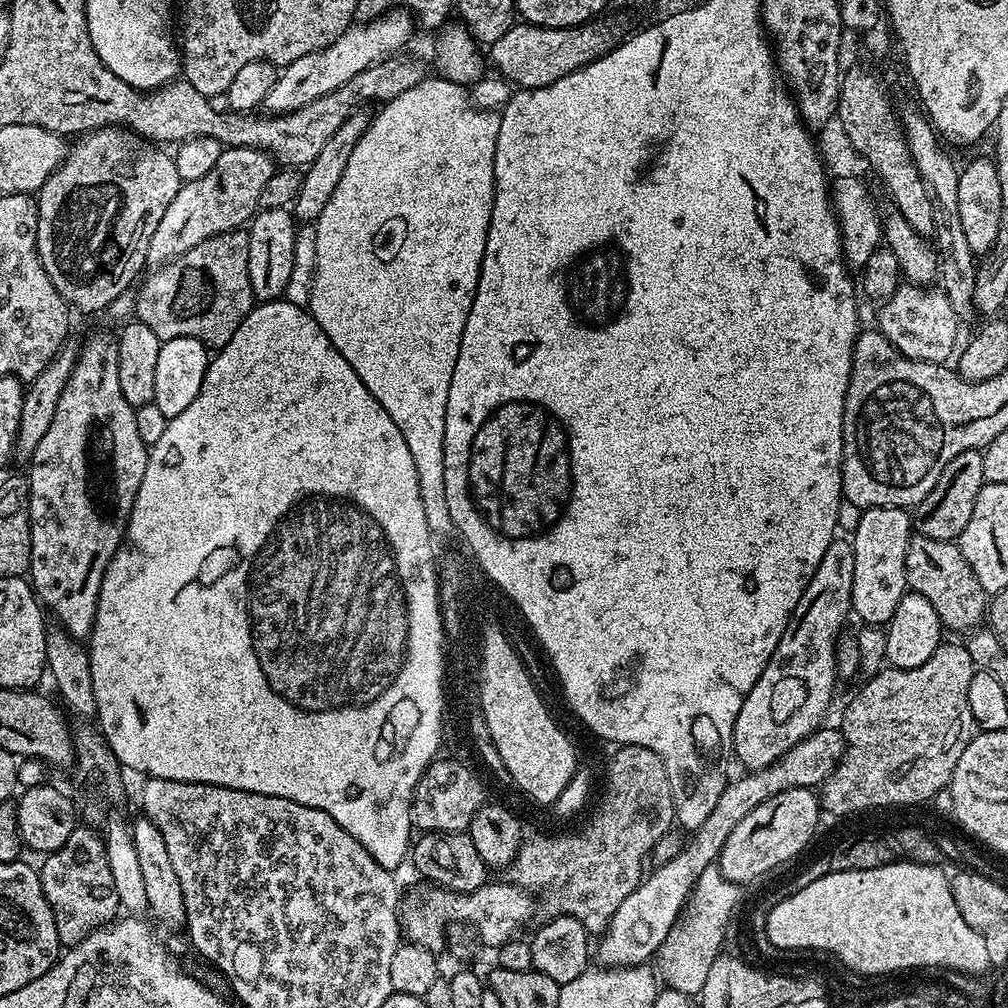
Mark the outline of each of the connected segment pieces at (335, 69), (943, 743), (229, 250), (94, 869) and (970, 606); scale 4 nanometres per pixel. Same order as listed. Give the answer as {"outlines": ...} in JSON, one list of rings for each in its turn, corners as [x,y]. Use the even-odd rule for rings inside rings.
{"outlines":[[[[388,10],[382,16],[356,23],[330,46],[283,65],[270,94],[266,94],[263,111],[268,114],[296,111],[315,99],[338,90],[344,83],[350,82],[354,74],[362,74],[367,68],[380,64],[383,60],[393,59],[399,53],[396,51],[411,38],[412,28],[414,29],[413,21],[400,10]]],[[[941,642],[922,662],[913,668],[885,666],[876,676],[867,677],[860,693],[848,704],[844,712],[842,731],[846,741],[844,757],[840,765],[824,779],[828,787],[825,800],[836,812],[867,807],[870,804],[891,803],[892,801],[917,800],[924,804],[925,796],[937,797],[939,792],[952,783],[954,766],[962,758],[962,750],[974,735],[974,721],[970,714],[970,680],[978,671],[970,658],[970,650],[963,643]]],[[[244,230],[218,234],[194,250],[186,250],[177,260],[161,263],[157,272],[149,271],[143,277],[144,285],[134,292],[134,316],[142,321],[161,342],[170,338],[198,338],[209,350],[219,350],[234,338],[234,330],[254,307],[254,297],[248,273],[248,233]]],[[[77,826],[63,846],[47,853],[43,860],[44,865],[38,868],[40,881],[46,900],[50,902],[50,910],[54,910],[61,945],[81,944],[92,932],[117,919],[121,906],[99,831],[96,833],[92,828]]],[[[913,535],[908,542],[906,574],[909,589],[927,598],[947,631],[950,629],[968,632],[985,619],[988,593],[978,582],[955,541]]]]}

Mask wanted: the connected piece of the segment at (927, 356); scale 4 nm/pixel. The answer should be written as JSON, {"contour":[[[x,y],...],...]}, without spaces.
{"contour":[[[904,282],[893,288],[891,296],[879,305],[881,308],[878,330],[903,356],[908,356],[911,360],[925,360],[931,364],[944,364],[951,356],[953,359],[958,348],[958,310],[943,290],[928,291],[932,290],[915,282]]]}

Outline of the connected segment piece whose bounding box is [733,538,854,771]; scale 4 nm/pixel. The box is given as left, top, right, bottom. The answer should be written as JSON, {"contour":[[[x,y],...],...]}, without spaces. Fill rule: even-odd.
{"contour":[[[837,538],[826,546],[826,554],[822,554],[822,562],[818,562],[818,570],[812,576],[811,584],[806,586],[766,670],[758,678],[758,682],[750,690],[750,694],[742,702],[742,710],[735,720],[733,732],[733,753],[744,764],[744,768],[752,771],[772,764],[788,749],[806,739],[819,729],[825,720],[824,715],[832,704],[832,695],[836,692],[838,677],[836,675],[836,642],[844,629],[844,619],[852,612],[852,579],[854,578],[854,546],[851,539]]]}

